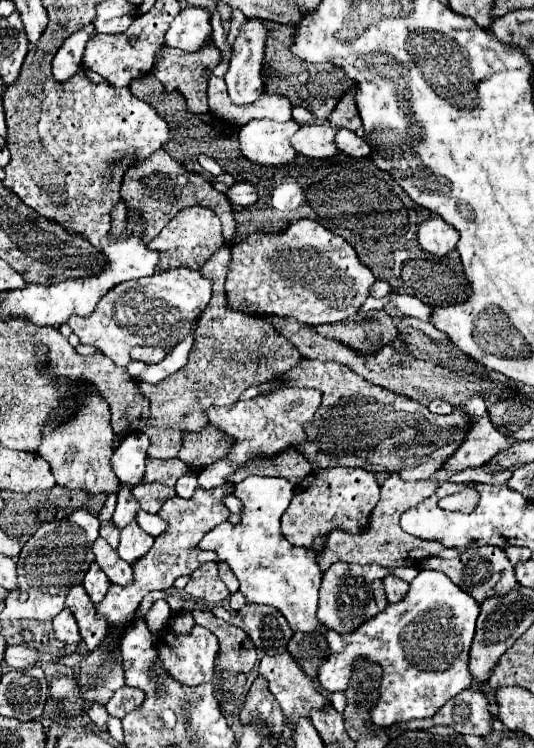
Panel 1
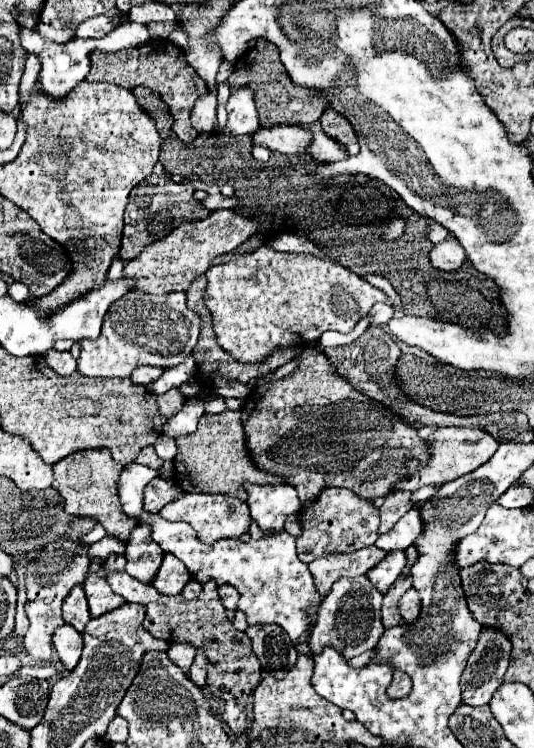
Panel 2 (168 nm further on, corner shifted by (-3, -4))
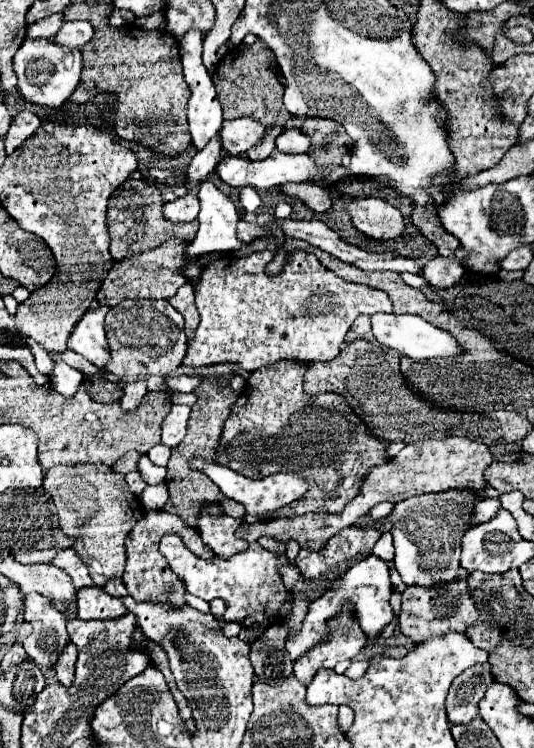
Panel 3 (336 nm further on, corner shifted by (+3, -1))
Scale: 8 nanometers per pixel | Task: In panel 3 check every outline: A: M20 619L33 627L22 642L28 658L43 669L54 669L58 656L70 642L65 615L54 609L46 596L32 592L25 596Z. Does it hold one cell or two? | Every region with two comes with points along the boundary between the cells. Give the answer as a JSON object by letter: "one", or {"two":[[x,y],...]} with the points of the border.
{"A":"one"}

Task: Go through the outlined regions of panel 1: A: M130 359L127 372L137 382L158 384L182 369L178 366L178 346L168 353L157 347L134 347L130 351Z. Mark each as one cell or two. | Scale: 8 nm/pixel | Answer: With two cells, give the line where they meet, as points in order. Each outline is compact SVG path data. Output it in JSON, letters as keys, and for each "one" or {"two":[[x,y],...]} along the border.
{"A":{"two":[[166,353],[158,363],[148,364],[137,360],[131,361]]}}

